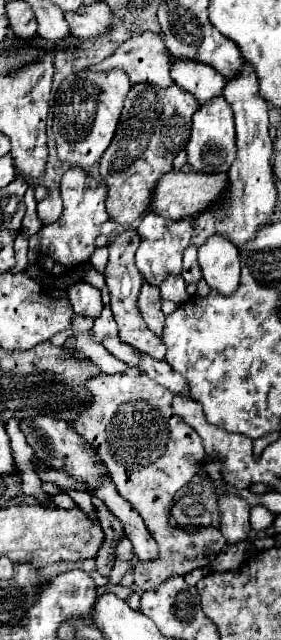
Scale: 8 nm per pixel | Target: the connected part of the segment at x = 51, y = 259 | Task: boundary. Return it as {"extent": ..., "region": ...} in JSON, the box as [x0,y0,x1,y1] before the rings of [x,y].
{"extent":[41,169,109,275],"region":[[[69,169],[60,183],[63,212],[57,222],[41,229],[41,267],[53,275],[63,275],[77,265],[89,261],[95,249],[95,237],[99,235],[99,225],[109,219],[105,211],[107,187],[99,185],[83,169]]]}

